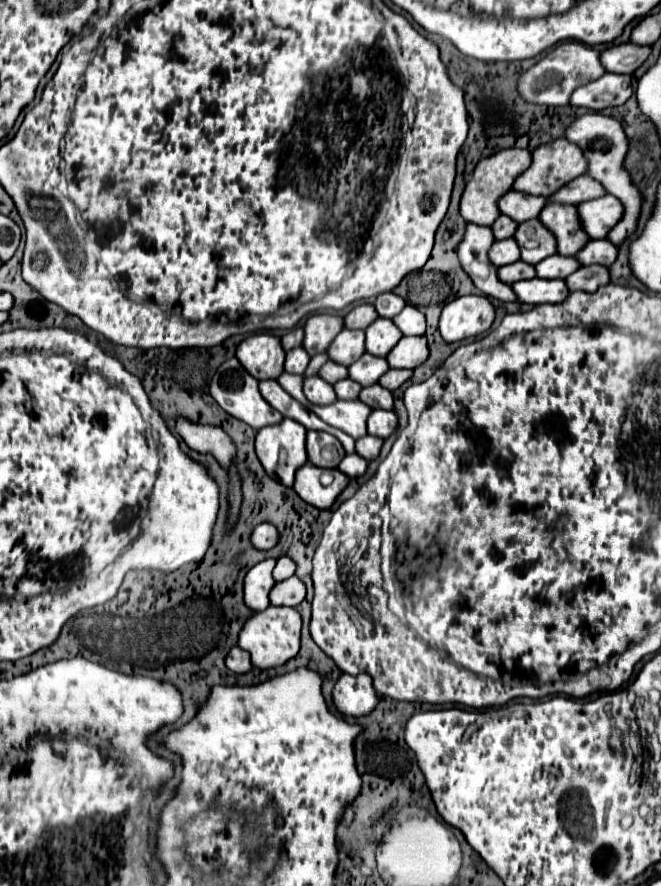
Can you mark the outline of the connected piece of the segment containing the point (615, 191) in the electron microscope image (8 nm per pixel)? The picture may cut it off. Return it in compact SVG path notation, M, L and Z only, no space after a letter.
M589 112L589 114L583 114L577 120L573 120L573 124L569 124L569 128L565 130L565 138L569 142L577 144L583 150L583 154L587 158L587 164L589 164L587 176L591 176L593 180L601 182L607 194L611 194L617 200L621 200L621 204L623 204L623 218L607 234L609 242L621 244L635 230L639 208L641 208L639 192L631 184L629 174L623 170L623 160L625 160L625 154L627 154L627 138L625 138L625 132L623 132L621 124L615 118L605 116L601 112Z

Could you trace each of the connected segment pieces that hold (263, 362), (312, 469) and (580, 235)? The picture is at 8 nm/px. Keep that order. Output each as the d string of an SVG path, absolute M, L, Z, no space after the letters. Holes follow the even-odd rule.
M251 334L237 346L237 360L257 380L277 378L283 372L285 350L273 334Z
M303 464L297 474L295 474L295 484L293 484L293 490L301 496L301 500L305 500L307 504L315 506L315 508L331 508L335 498L339 496L339 492L347 486L349 478L343 474L343 472L337 472L337 470L323 470L323 468L317 468L313 464ZM323 472L329 472L333 476L333 482L329 486L323 486L319 482L321 474Z
M547 204L539 214L541 224L555 236L557 254L575 256L587 242L587 234L577 224L577 208L567 204Z

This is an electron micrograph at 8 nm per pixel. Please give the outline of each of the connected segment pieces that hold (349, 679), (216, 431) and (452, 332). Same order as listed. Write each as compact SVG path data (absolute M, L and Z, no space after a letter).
M343 672L337 678L331 696L337 710L343 716L355 716L355 718L365 716L367 712L373 712L379 702L379 694L375 692L369 674L351 676Z
M177 420L177 432L183 436L189 448L197 452L211 452L221 464L229 466L233 458L233 442L221 428L213 426L199 426L187 420Z
M459 296L449 302L439 318L439 332L447 342L479 336L489 330L495 318L495 308L487 296Z

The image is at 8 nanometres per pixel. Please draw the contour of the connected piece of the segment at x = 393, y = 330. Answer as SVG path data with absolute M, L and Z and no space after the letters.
M377 318L367 330L365 330L365 348L373 356L387 356L389 350L401 340L399 328L389 318Z

